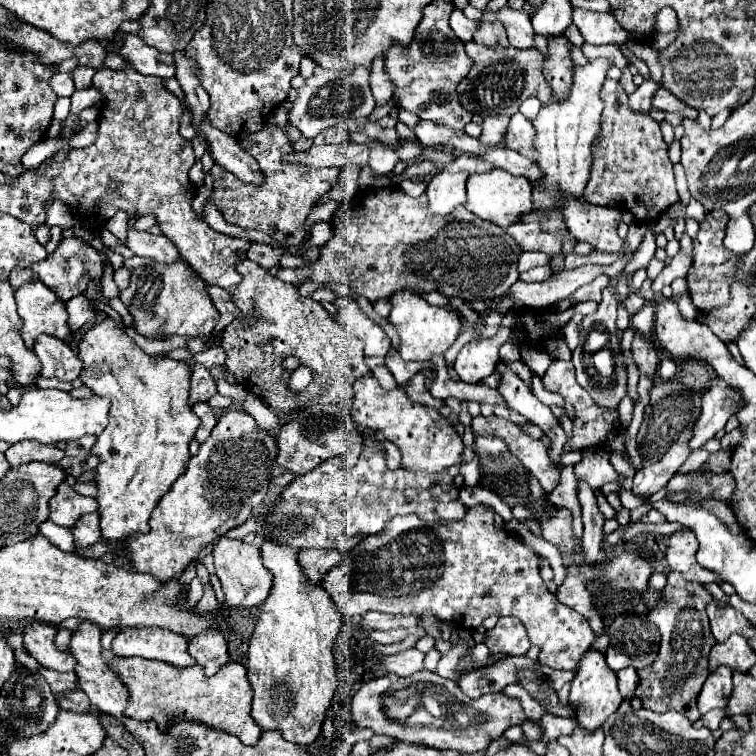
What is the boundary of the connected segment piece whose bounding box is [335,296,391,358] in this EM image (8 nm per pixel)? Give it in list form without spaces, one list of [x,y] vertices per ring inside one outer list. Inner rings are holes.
[[[351,296],[337,298],[335,304],[339,308],[339,314],[335,316],[335,320],[365,344],[365,356],[383,358],[391,342],[387,334],[381,330],[381,326],[377,326],[371,318],[367,318]]]

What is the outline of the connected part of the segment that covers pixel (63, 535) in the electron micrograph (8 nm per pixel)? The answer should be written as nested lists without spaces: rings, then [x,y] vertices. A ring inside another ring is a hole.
[[[45,520],[45,522],[41,522],[39,534],[43,534],[45,538],[49,538],[51,544],[55,544],[57,548],[61,548],[65,552],[73,552],[75,550],[73,536],[71,536],[71,530],[69,528],[61,528],[61,526],[53,524],[51,520]]]

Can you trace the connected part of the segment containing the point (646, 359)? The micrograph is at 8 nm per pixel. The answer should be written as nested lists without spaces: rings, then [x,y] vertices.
[[[635,336],[633,346],[631,346],[631,354],[633,354],[639,374],[645,374],[653,380],[657,374],[657,362],[659,362],[657,352],[653,350],[653,342],[643,336]]]

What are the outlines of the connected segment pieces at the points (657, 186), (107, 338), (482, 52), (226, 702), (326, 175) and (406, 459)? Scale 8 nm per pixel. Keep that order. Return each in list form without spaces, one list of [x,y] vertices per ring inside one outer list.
[[[605,80],[601,90],[601,100],[605,102],[601,116],[603,130],[593,144],[593,168],[585,188],[585,200],[595,206],[617,202],[635,220],[655,220],[677,202],[673,164],[667,156],[659,124],[649,112],[633,112],[627,98],[627,92],[617,80]]]
[[[105,316],[99,324],[89,328],[77,348],[77,354],[83,362],[81,380],[95,394],[103,396],[111,402],[109,424],[101,436],[97,436],[93,454],[99,454],[101,462],[97,466],[95,482],[99,486],[97,502],[101,514],[101,538],[103,540],[119,540],[135,532],[149,530],[149,516],[157,502],[169,492],[173,482],[185,472],[185,464],[189,456],[189,442],[195,436],[199,426],[199,418],[191,410],[189,404],[189,378],[191,370],[185,362],[153,356],[143,352],[133,338],[127,336],[127,326],[123,322],[115,322],[111,316]]]
[[[471,40],[465,42],[465,52],[473,60],[473,66],[469,70],[469,76],[461,78],[461,82],[457,84],[457,96],[467,112],[473,112],[481,118],[513,116],[519,112],[521,102],[529,96],[537,96],[543,104],[549,104],[553,94],[541,76],[543,54],[539,50],[517,50],[513,46],[485,48]]]
[[[119,658],[113,660],[109,666],[119,674],[131,694],[131,704],[125,708],[125,716],[129,718],[153,718],[159,728],[165,728],[175,716],[185,716],[189,720],[197,720],[213,728],[231,732],[239,736],[239,740],[247,746],[257,744],[261,736],[261,728],[253,724],[251,716],[251,692],[247,682],[247,670],[239,662],[227,662],[219,668],[215,676],[205,676],[199,664],[189,668],[177,668],[173,664],[145,658]]]
[[[265,126],[255,134],[251,134],[245,140],[239,140],[261,169],[261,176],[265,182],[261,184],[245,184],[243,180],[237,180],[229,172],[225,172],[219,164],[211,168],[213,174],[213,202],[223,212],[225,220],[229,224],[237,224],[241,228],[253,228],[269,234],[275,242],[279,242],[283,248],[293,250],[301,246],[305,238],[305,222],[307,216],[319,202],[329,194],[329,188],[337,182],[339,168],[307,168],[299,164],[283,164],[282,157],[294,151],[287,135],[276,126]]]
[[[367,374],[355,382],[355,398],[351,414],[357,424],[381,432],[383,438],[395,442],[403,454],[403,466],[411,470],[441,472],[461,460],[463,440],[447,418],[433,406],[413,402],[401,388],[383,390],[375,376]]]

